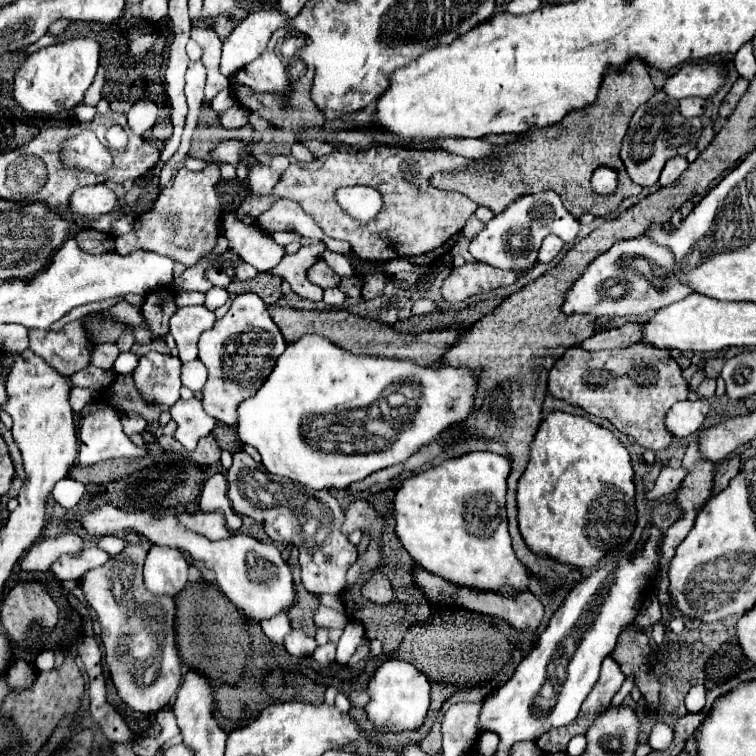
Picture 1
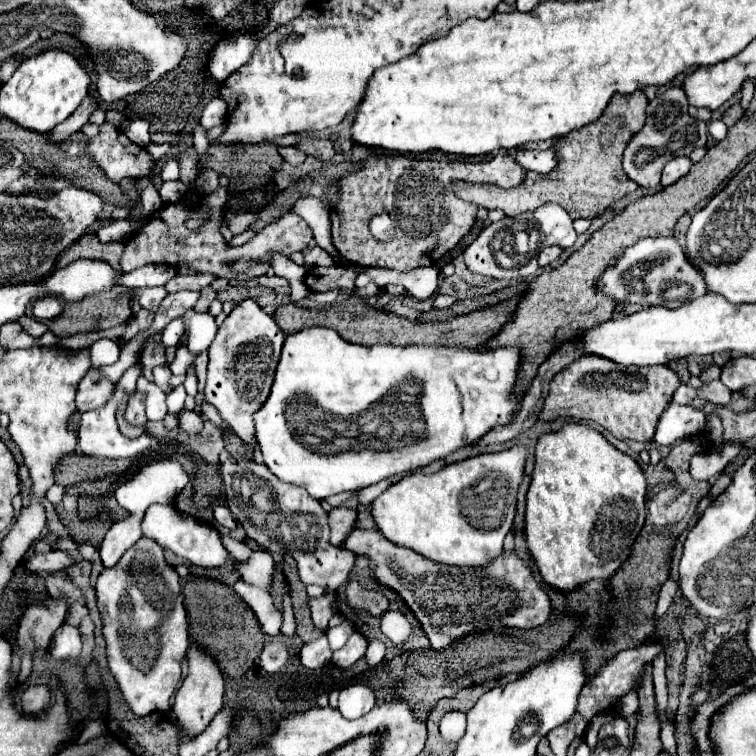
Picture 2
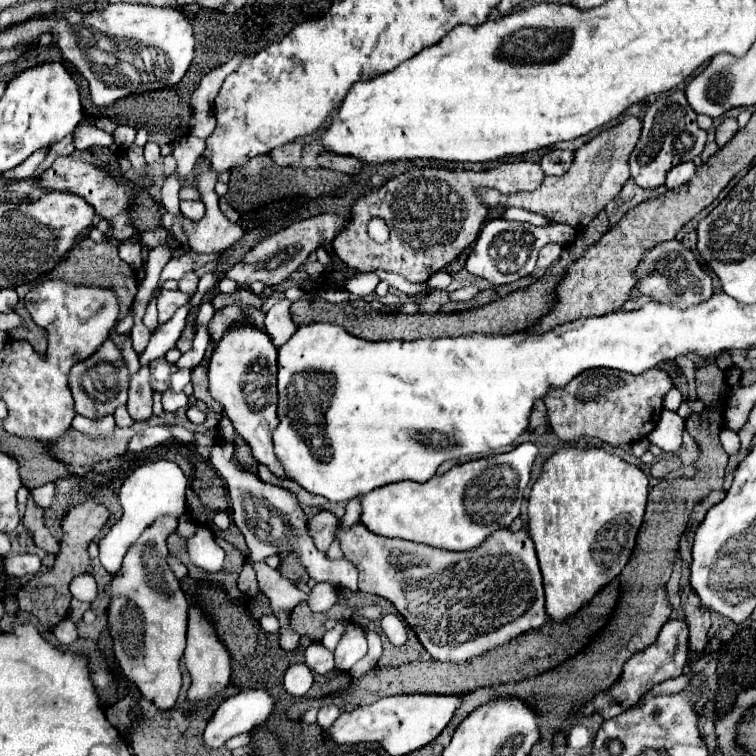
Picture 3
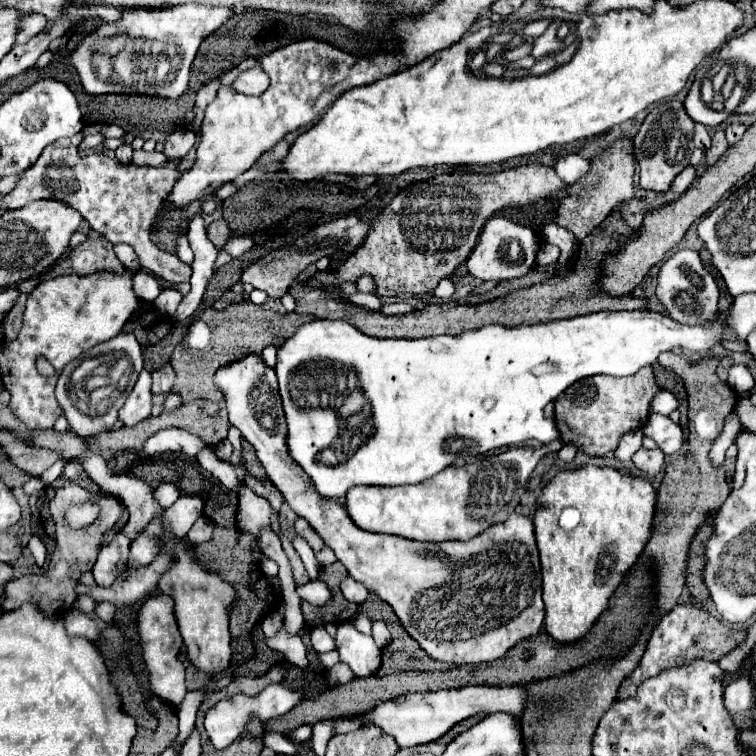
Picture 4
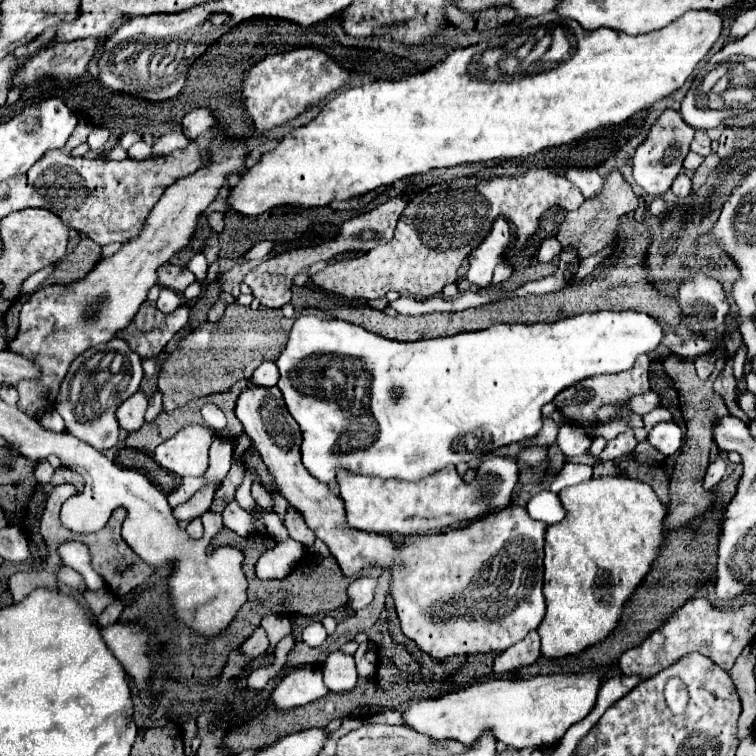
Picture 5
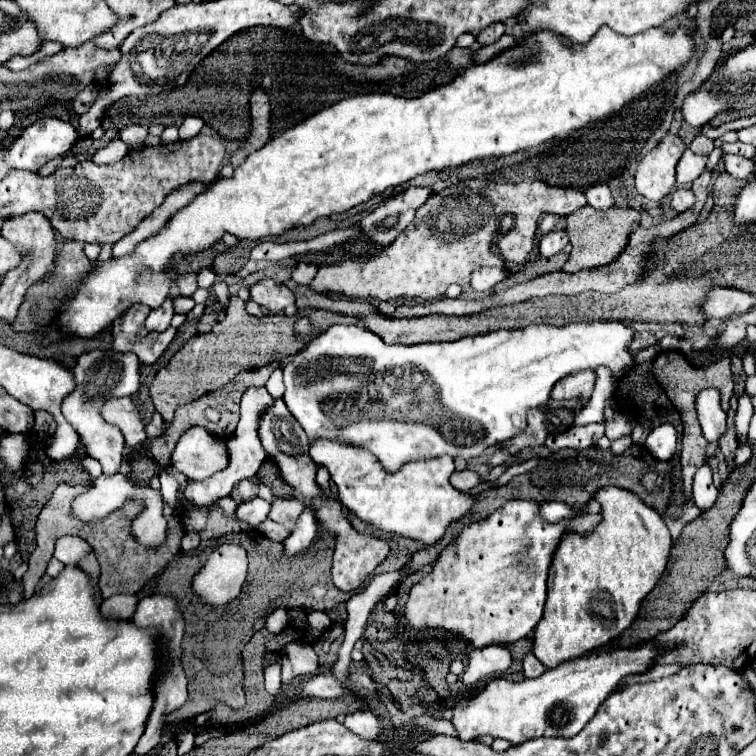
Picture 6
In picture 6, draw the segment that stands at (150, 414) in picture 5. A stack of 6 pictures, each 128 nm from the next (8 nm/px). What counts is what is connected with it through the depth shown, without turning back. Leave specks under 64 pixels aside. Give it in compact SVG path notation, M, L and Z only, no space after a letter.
M154 412L154 414L152 414L152 420L146 424L146 434L148 434L150 438L154 438L154 436L158 436L162 430L164 430L164 420L162 420L162 416L160 416L158 412Z

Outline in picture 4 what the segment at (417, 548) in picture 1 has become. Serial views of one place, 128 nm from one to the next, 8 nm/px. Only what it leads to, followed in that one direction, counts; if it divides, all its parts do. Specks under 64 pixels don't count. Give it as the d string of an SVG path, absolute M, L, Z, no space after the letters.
M510 448L500 456L462 468L448 466L432 480L415 485L355 486L346 494L346 510L362 530L394 534L422 542L470 540L484 528L504 522L520 504L526 482L544 448Z

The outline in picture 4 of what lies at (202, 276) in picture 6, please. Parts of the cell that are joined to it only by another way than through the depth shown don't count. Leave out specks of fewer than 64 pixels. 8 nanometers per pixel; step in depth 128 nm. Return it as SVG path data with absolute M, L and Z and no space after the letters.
M178 232L178 236L176 236L176 254L186 264L190 264L194 260L194 254L192 254L190 244L186 240L186 232Z

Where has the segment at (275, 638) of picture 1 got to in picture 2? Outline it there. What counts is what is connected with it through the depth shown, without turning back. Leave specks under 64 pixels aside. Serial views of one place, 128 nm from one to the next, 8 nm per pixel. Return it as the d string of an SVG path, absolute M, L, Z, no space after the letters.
M238 580L232 588L254 610L254 614L256 614L262 630L268 636L278 636L280 628L282 628L282 612L276 610L276 606L272 602L272 596L268 592L260 590L260 588L244 584L242 580Z

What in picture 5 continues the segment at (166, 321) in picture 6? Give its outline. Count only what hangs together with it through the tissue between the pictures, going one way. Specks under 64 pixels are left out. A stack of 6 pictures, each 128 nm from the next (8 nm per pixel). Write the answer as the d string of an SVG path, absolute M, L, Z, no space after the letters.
M162 288L160 298L156 300L156 306L158 306L160 312L170 314L170 312L174 312L178 306L182 306L182 296L176 294L176 292L172 292L172 290L168 290L168 288Z

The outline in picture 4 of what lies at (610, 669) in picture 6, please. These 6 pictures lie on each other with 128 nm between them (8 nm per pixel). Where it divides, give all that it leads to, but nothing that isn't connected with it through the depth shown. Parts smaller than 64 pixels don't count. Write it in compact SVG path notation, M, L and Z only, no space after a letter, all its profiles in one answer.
M466 686L460 690L438 690L438 692L414 692L398 696L396 700L380 702L372 712L360 716L362 724L374 724L382 732L388 732L398 744L398 748L410 748L418 744L426 744L444 736L454 724L476 716L478 712L494 714L494 712L508 712L520 724L520 716L524 712L524 704L528 694L520 686L504 686L504 688L488 688L488 686Z

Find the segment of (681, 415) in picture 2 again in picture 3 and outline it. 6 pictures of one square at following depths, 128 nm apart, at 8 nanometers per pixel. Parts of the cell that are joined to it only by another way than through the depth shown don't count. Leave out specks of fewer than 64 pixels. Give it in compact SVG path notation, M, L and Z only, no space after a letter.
M664 410L660 414L656 428L652 430L652 434L648 434L648 440L666 452L676 452L682 444L682 434L684 434L684 418L680 418L678 412Z

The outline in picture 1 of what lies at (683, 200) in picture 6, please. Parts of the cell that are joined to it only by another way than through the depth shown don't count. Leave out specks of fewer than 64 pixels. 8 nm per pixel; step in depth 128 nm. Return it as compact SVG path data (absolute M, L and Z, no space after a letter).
M676 156L672 160L666 162L662 174L660 174L660 186L670 186L676 178L680 178L680 174L688 168L688 160L684 156Z

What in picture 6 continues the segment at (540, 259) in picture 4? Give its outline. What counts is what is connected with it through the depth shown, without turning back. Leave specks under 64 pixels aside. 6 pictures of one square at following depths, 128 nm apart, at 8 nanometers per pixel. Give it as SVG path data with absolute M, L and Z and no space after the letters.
M554 230L554 232L548 232L546 236L542 236L542 240L540 240L540 254L544 258L550 258L550 256L562 252L566 246L568 246L566 232L564 230Z

